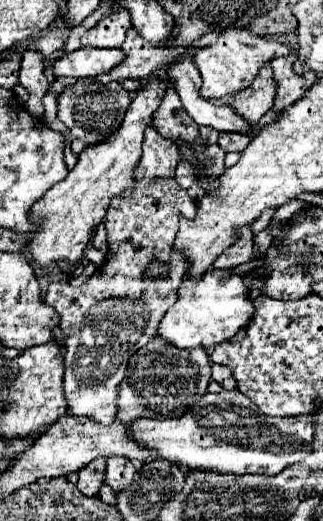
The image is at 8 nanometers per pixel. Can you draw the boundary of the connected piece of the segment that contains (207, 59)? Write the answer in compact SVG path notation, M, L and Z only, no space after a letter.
M225 30L219 34L219 38L215 40L215 44L207 46L207 48L199 48L195 54L195 66L201 72L203 78L203 86L199 90L199 94L205 100L213 100L213 98L223 98L227 94L235 94L243 88L247 88L259 74L259 70L271 62L277 56L287 56L291 50L281 44L275 42L271 38L259 38L259 36L251 36L249 30Z

